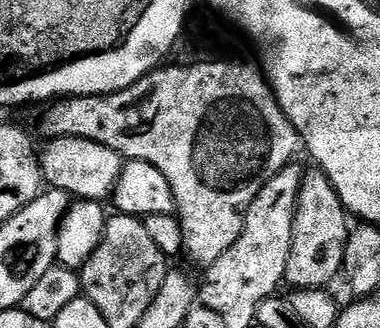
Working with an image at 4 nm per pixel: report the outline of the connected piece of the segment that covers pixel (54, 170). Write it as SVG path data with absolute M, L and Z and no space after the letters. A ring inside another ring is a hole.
M57 136L41 152L41 167L46 183L52 188L70 192L80 200L106 201L114 193L115 184L123 172L124 159L111 147L95 140L76 136Z

